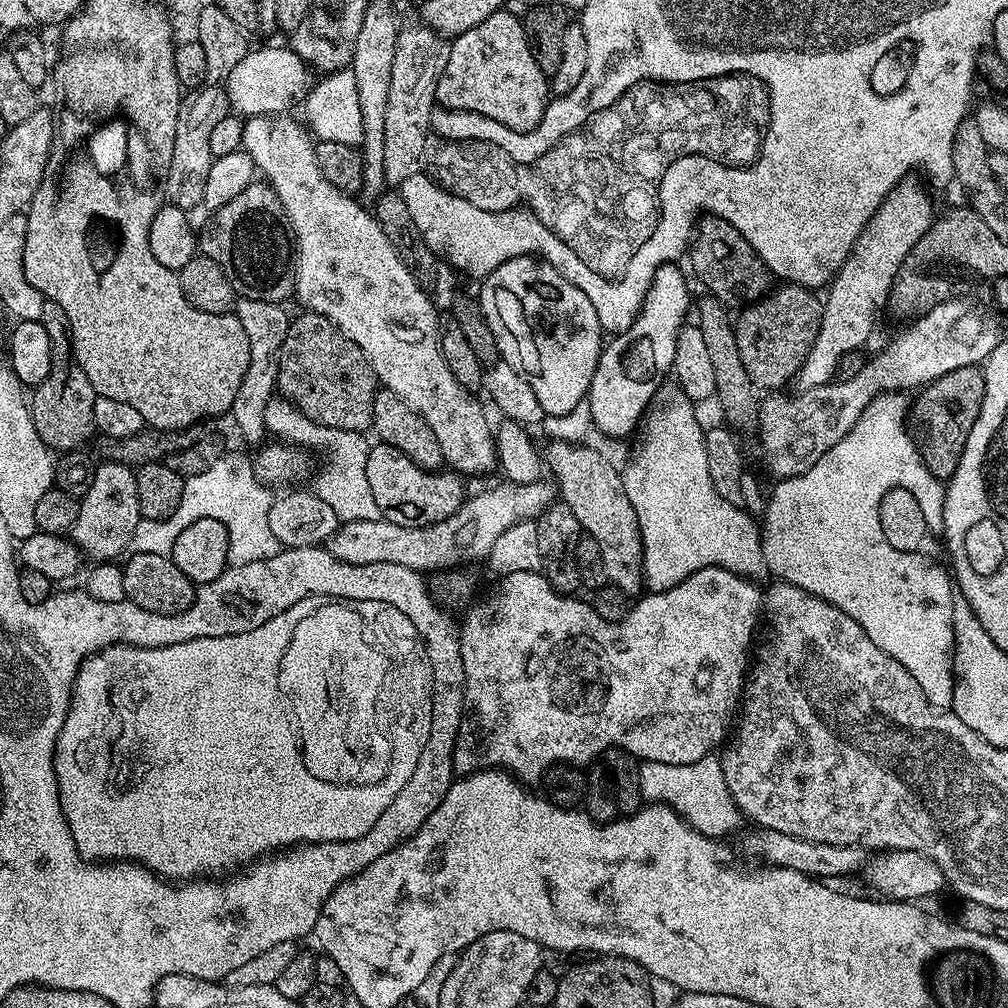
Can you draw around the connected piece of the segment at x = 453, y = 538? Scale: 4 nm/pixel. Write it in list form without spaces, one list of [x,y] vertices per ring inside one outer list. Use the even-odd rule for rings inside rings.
[[[541,478],[529,484],[513,484],[501,482],[497,488],[489,492],[480,492],[477,496],[469,495],[464,504],[450,514],[450,518],[442,518],[442,522],[434,522],[430,526],[398,526],[398,522],[390,522],[383,518],[378,520],[346,520],[337,528],[336,533],[326,542],[326,547],[334,558],[342,562],[350,562],[358,566],[366,566],[370,562],[390,562],[394,566],[406,566],[421,574],[435,574],[441,570],[451,570],[461,566],[472,566],[475,560],[484,560],[492,552],[492,547],[514,526],[517,520],[535,521],[543,512],[558,500],[558,489],[551,479]]]

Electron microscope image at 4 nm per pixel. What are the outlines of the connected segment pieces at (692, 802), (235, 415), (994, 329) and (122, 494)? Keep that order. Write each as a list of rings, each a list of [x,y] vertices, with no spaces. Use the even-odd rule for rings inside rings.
[[[719,755],[704,756],[698,762],[690,762],[682,766],[670,766],[666,762],[643,761],[640,766],[640,794],[645,801],[654,804],[665,804],[672,808],[694,830],[704,836],[713,838],[728,838],[731,832],[736,832],[742,823],[740,807],[734,802],[730,790],[726,786],[726,778],[722,778],[722,766]]]
[[[239,297],[234,305],[234,315],[239,318],[242,330],[246,330],[250,340],[250,366],[242,378],[242,384],[238,386],[238,394],[232,403],[230,419],[236,423],[237,430],[250,443],[257,443],[256,445],[265,439],[263,436],[266,436],[264,426],[266,406],[274,399],[274,393],[277,391],[274,361],[277,359],[290,323],[289,313],[286,314],[283,308],[284,306],[280,304],[244,297]]]
[[[968,298],[942,302],[929,312],[917,315],[912,323],[914,324],[910,325],[885,352],[880,353],[873,360],[871,357],[865,363],[858,378],[834,379],[829,384],[806,389],[795,394],[796,396],[768,394],[763,397],[758,408],[760,452],[764,455],[765,466],[773,472],[773,477],[797,476],[810,470],[810,466],[814,466],[814,462],[818,462],[818,458],[822,458],[822,454],[826,454],[826,450],[830,450],[830,446],[842,442],[842,438],[846,438],[846,434],[850,434],[850,430],[858,422],[858,418],[862,418],[866,406],[870,406],[870,402],[875,396],[885,393],[887,390],[904,390],[900,388],[916,390],[923,385],[932,383],[933,380],[942,378],[942,374],[950,374],[950,370],[958,370],[962,366],[974,368],[983,365],[989,354],[1004,339],[1004,333],[995,318],[990,313],[983,312],[978,305],[971,304]]]
[[[101,463],[94,474],[94,486],[79,497],[78,503],[78,518],[70,533],[72,543],[92,562],[115,561],[130,542],[134,528],[141,519],[136,472],[121,464]]]

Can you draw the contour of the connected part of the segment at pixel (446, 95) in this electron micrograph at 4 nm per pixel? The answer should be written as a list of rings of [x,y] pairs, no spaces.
[[[508,10],[490,14],[474,30],[455,37],[451,46],[450,62],[436,87],[439,107],[482,114],[515,132],[533,132],[540,125],[548,109],[550,80],[530,54],[519,15],[511,16]]]

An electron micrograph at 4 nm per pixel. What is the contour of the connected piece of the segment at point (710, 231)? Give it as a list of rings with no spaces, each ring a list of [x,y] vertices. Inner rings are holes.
[[[711,214],[701,215],[697,219],[686,260],[692,263],[697,278],[708,287],[705,289],[732,310],[740,310],[763,300],[774,284],[772,273],[756,257],[750,242],[746,242],[746,238],[742,238],[742,234],[737,228],[730,226],[730,222]]]

